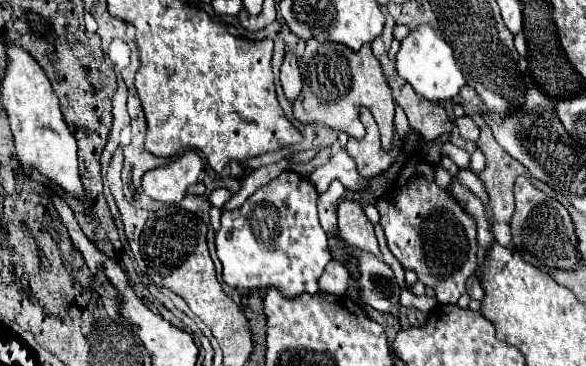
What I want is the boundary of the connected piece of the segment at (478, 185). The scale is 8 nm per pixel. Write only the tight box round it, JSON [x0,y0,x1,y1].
[457,169,491,217]

